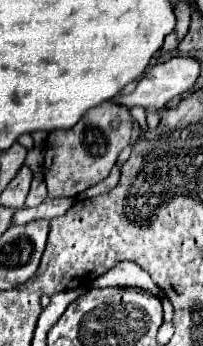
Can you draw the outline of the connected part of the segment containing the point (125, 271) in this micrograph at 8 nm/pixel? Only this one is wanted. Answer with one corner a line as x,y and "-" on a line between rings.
120,262
112,266
108,272
104,272
94,280
94,286
136,286
150,290
156,296
162,296
162,290
154,284
150,274
134,262

